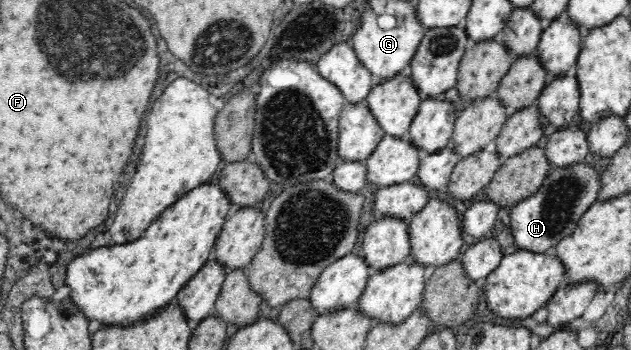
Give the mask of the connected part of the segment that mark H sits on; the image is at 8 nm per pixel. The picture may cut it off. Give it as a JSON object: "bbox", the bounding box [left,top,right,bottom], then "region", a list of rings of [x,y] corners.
{"bbox":[510,162,601,252],"region":[[[584,162],[565,168],[553,168],[544,181],[535,196],[519,201],[510,210],[510,229],[516,250],[552,252],[561,239],[575,230],[580,216],[597,202],[601,187],[597,170]]]}

